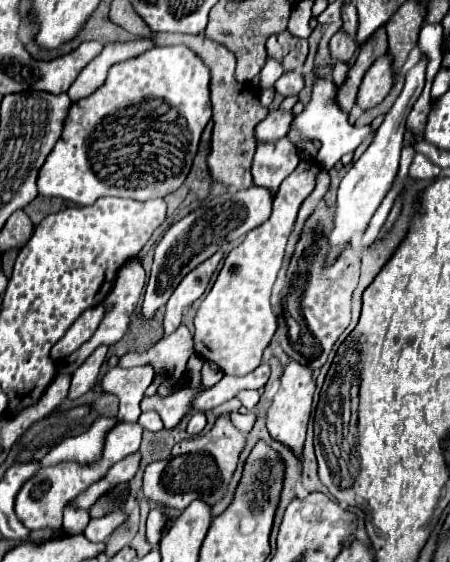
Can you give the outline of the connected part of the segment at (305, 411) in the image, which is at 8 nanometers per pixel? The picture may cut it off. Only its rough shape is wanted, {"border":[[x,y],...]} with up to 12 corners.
{"border":[[286,365],[268,409],[270,437],[298,459],[306,439],[314,381]]}

